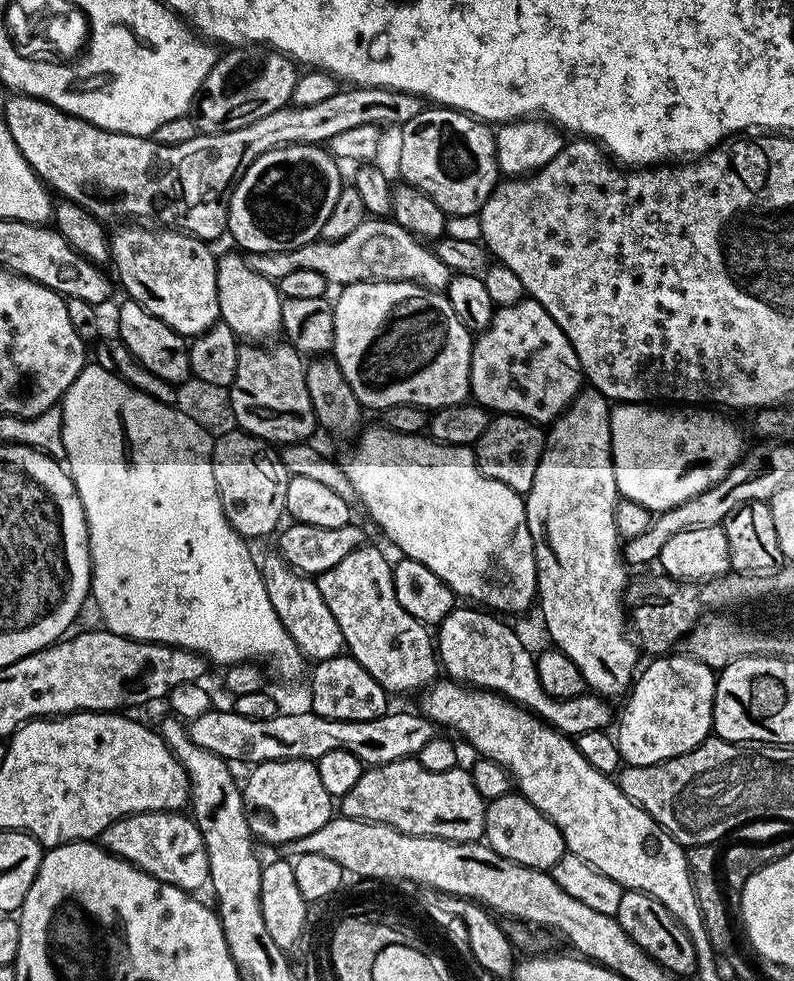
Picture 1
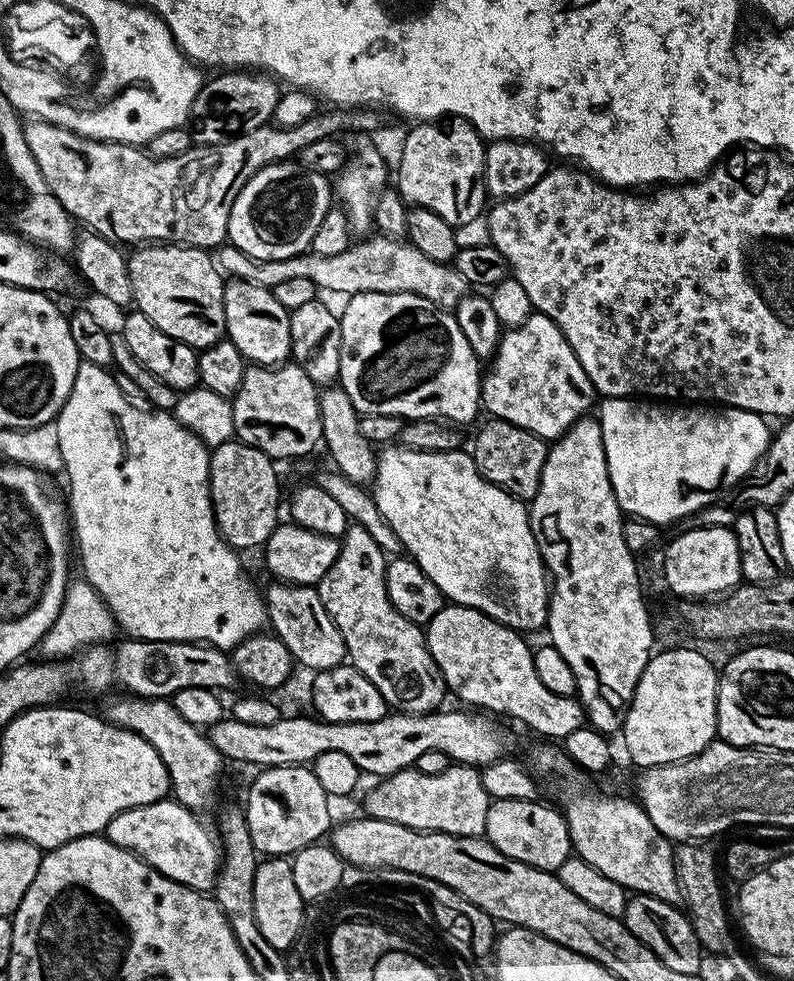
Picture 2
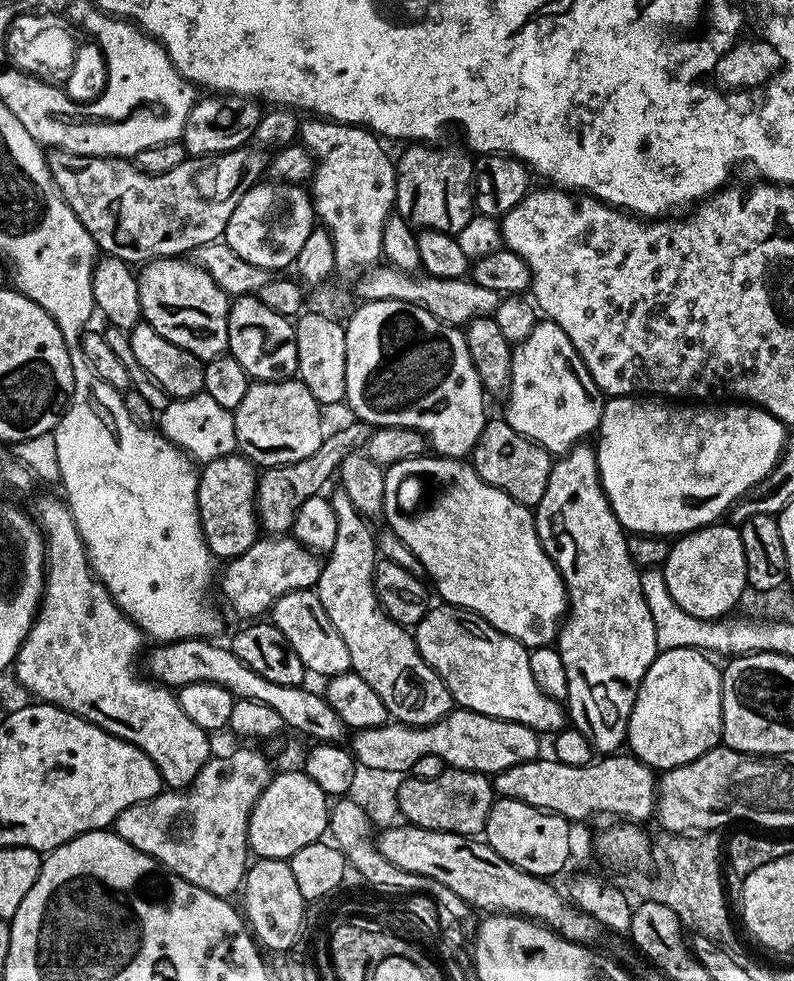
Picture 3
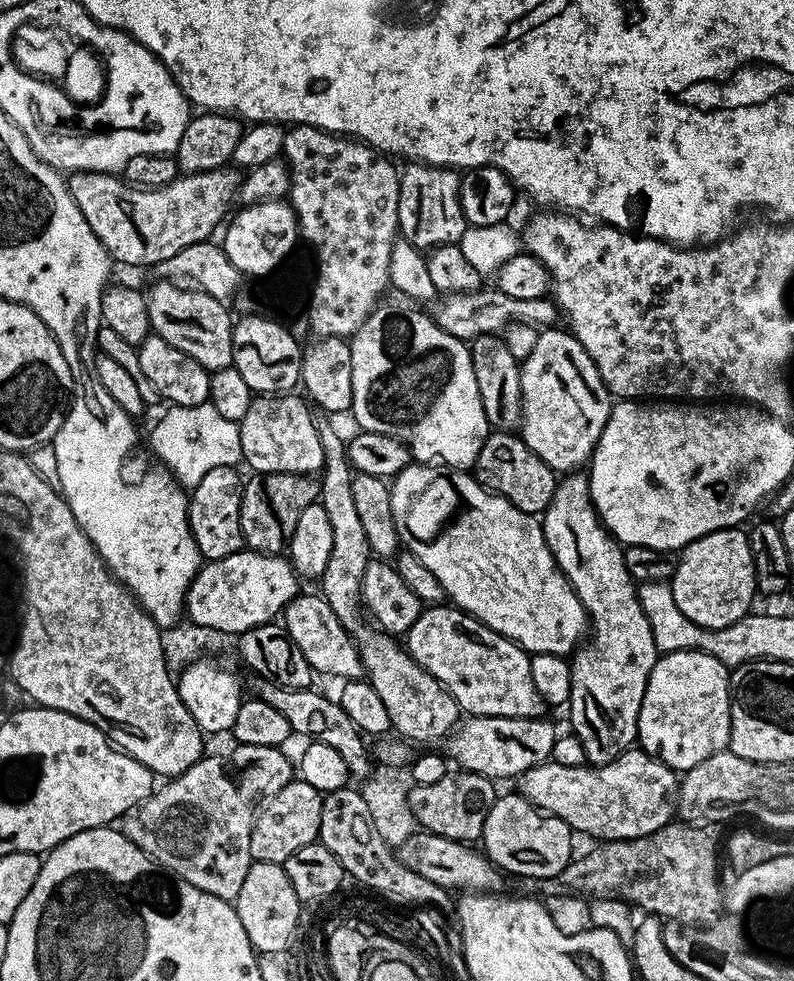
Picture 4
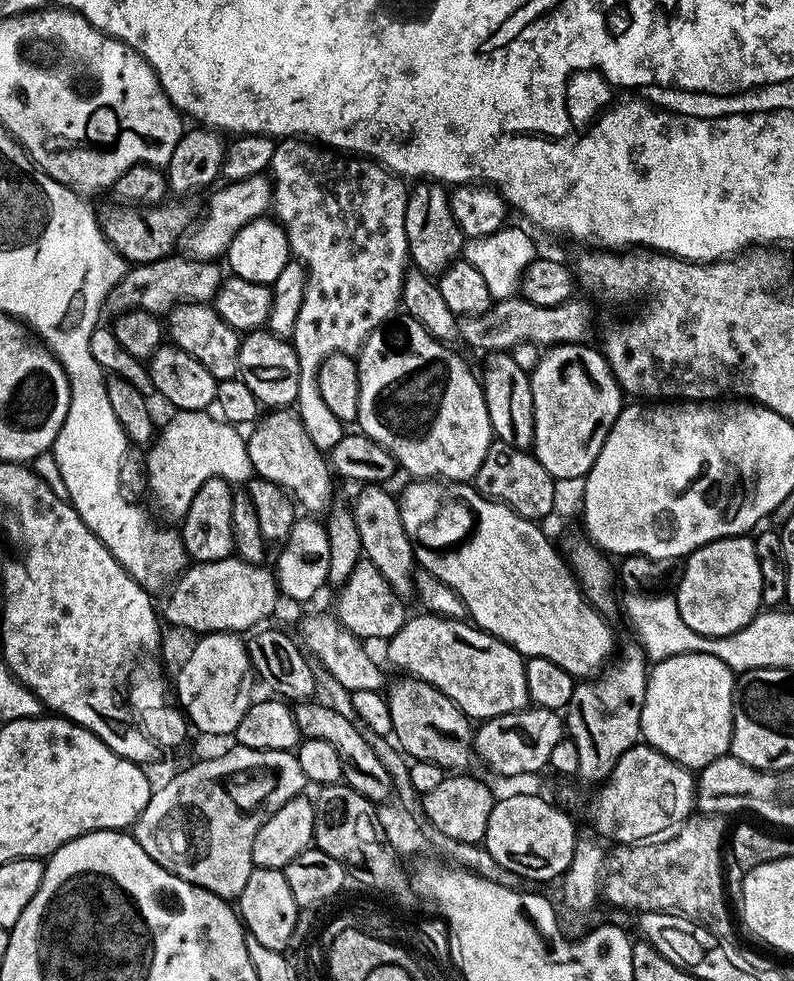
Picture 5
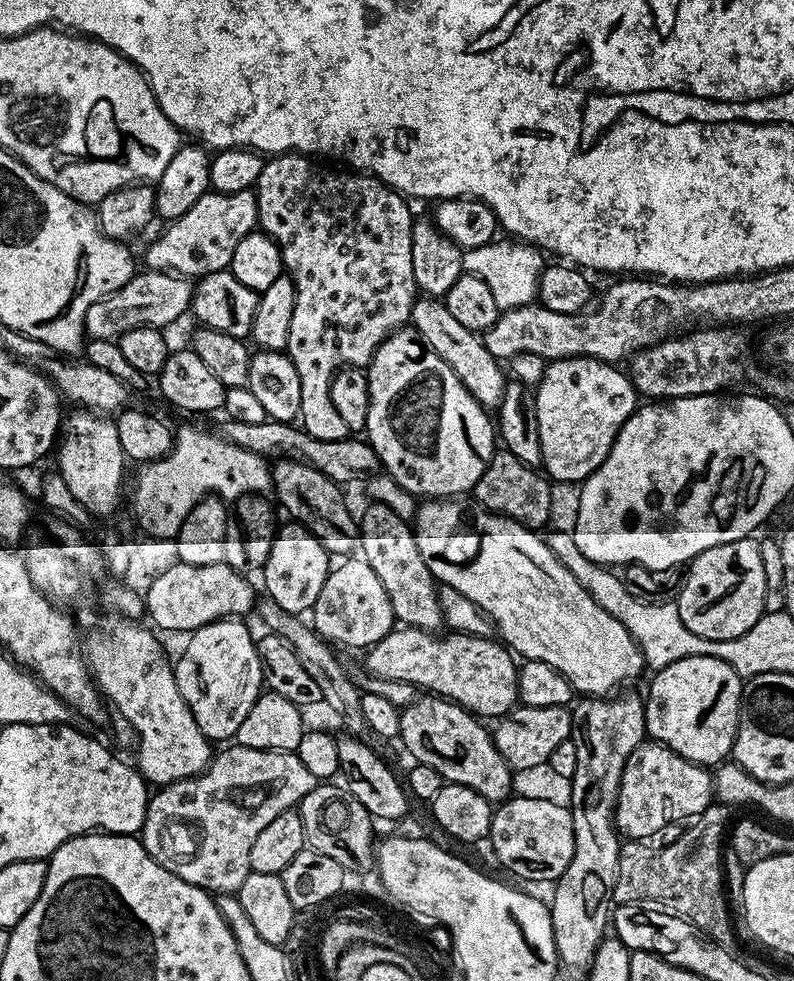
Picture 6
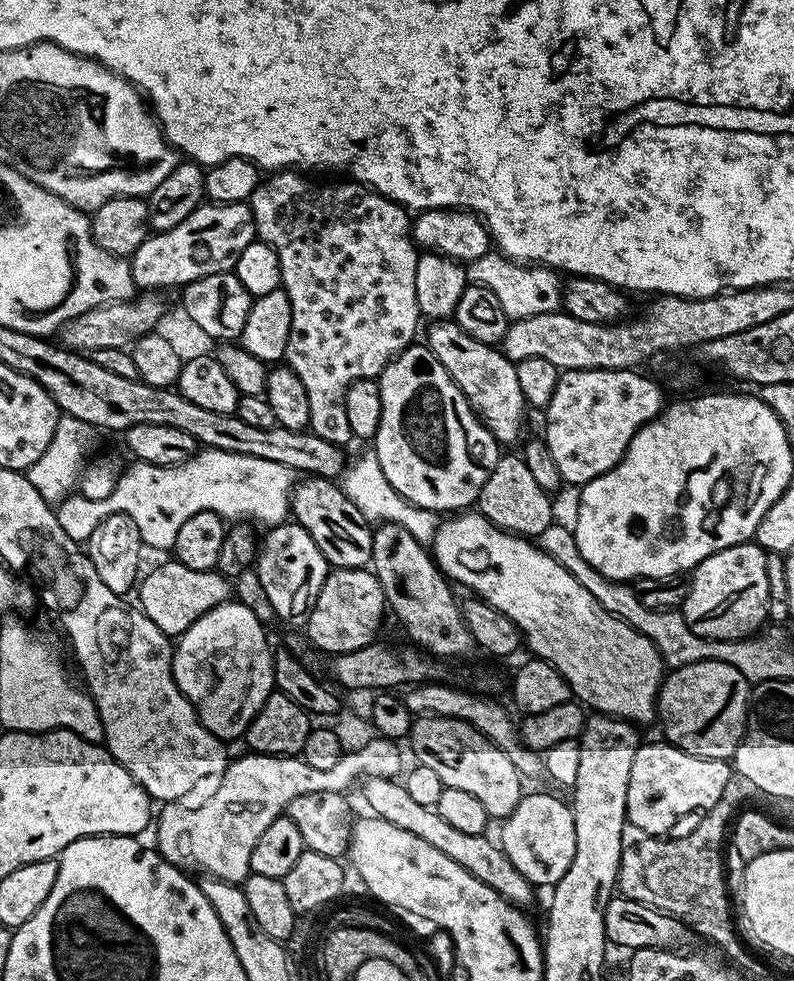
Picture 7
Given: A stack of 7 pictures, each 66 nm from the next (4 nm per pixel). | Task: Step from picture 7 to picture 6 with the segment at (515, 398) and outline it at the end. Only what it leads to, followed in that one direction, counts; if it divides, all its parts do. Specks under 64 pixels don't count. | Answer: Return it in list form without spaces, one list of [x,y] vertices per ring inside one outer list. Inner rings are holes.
[[[417,297],[415,303],[412,304],[409,321],[424,343],[435,350],[435,353],[443,361],[446,361],[451,369],[458,374],[459,380],[485,409],[492,410],[503,403],[504,390],[508,381],[505,369],[496,356],[486,350],[483,339],[477,333],[466,330],[464,325],[456,321],[454,314],[445,308],[441,299]]]

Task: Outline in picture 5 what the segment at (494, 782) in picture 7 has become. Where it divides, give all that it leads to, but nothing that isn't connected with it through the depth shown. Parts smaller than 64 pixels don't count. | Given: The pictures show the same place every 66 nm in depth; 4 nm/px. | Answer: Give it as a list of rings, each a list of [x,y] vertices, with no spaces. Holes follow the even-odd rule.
[[[412,676],[396,678],[387,689],[392,736],[404,756],[434,762],[446,770],[468,770],[474,764],[474,724],[442,690]]]

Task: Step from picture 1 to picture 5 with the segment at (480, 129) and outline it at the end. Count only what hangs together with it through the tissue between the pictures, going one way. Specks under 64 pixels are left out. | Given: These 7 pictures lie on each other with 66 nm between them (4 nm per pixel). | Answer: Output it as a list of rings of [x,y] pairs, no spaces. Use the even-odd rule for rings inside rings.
[[[420,182],[408,193],[406,202],[406,242],[413,269],[418,269],[428,277],[439,277],[451,266],[453,261],[461,259],[466,237],[464,231],[454,222],[450,210],[449,193],[445,185],[439,182]]]

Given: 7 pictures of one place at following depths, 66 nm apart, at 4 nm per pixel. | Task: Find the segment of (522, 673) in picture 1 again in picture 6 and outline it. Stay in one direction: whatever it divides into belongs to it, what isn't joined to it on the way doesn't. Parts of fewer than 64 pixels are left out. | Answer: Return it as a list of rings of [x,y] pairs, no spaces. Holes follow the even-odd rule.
[[[397,626],[390,634],[386,634],[386,638],[382,638],[377,644],[367,649],[367,671],[378,678],[390,679],[394,682],[408,682],[425,693],[447,698],[454,704],[461,704],[463,708],[480,718],[506,716],[517,707],[518,660],[499,639],[471,636],[454,631],[449,631],[448,636],[440,635],[444,634],[427,632],[421,628]]]

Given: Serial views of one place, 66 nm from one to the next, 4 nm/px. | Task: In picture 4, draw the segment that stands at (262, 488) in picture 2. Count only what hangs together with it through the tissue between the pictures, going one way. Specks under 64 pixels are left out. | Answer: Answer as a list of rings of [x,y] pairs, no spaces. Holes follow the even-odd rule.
[[[218,466],[202,477],[202,482],[191,489],[188,502],[188,521],[194,542],[205,561],[230,558],[230,554],[245,547],[242,532],[242,494],[244,480],[239,471],[230,466]]]

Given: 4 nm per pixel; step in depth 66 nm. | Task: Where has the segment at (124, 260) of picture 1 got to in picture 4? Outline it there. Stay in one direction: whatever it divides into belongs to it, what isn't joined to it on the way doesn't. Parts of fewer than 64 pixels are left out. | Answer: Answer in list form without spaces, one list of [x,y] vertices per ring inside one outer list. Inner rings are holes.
[[[167,278],[156,283],[160,284],[154,285],[152,293],[149,291],[146,296],[151,331],[166,338],[170,346],[178,346],[182,354],[190,354],[190,358],[197,360],[209,373],[231,368],[234,316],[229,305],[195,287],[181,286]]]

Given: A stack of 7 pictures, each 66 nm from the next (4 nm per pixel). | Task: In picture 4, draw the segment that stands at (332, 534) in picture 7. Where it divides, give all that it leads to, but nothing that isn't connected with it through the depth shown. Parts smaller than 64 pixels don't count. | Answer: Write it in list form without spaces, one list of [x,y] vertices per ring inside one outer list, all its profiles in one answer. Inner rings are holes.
[[[259,395],[252,400],[245,418],[238,422],[243,463],[248,464],[253,473],[298,473],[310,476],[323,469],[325,454],[318,422],[312,416],[311,405],[302,396],[296,395]]]

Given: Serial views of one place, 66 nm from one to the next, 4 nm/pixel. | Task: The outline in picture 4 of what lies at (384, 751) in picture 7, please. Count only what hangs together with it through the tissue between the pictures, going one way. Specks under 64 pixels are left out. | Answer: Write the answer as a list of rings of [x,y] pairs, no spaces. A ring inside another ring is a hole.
[[[236,744],[233,749],[232,757],[225,764],[220,756],[205,755],[197,764],[190,766],[190,770],[161,783],[164,784],[161,788],[159,785],[152,795],[135,804],[122,818],[124,837],[134,842],[134,846],[138,846],[161,868],[190,882],[190,886],[198,886],[198,890],[206,890],[206,894],[214,894],[229,902],[235,901],[238,890],[242,890],[242,878],[246,878],[246,870],[254,862],[250,854],[250,838],[258,805],[294,779],[293,761],[291,764],[280,748]]]

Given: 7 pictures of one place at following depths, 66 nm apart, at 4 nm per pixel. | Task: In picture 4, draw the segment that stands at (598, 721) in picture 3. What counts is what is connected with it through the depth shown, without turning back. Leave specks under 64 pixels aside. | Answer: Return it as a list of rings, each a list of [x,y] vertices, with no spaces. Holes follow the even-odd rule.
[[[568,474],[557,483],[554,498],[542,514],[542,527],[546,546],[564,577],[571,582],[574,594],[578,594],[590,625],[590,638],[585,639],[570,657],[572,685],[566,711],[572,719],[571,731],[578,742],[582,742],[584,758],[589,765],[612,764],[614,758],[637,743],[638,710],[642,710],[642,694],[646,694],[650,670],[654,670],[658,659],[656,639],[636,593],[637,581],[626,570],[624,548],[604,527],[592,504],[587,475]]]

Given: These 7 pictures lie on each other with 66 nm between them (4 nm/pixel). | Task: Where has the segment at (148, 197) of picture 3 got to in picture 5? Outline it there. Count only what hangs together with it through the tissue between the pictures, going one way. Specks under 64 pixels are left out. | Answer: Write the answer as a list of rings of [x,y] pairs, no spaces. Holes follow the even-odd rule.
[[[172,198],[167,202],[149,208],[143,213],[144,228],[148,233],[140,236],[140,216],[141,213],[132,206],[121,206],[115,202],[109,203],[108,212],[101,211],[98,219],[100,228],[104,232],[104,237],[116,247],[116,253],[124,257],[129,265],[149,264],[155,260],[163,260],[173,255],[172,248],[181,243],[182,237],[193,227],[194,215],[183,204],[180,198]]]

